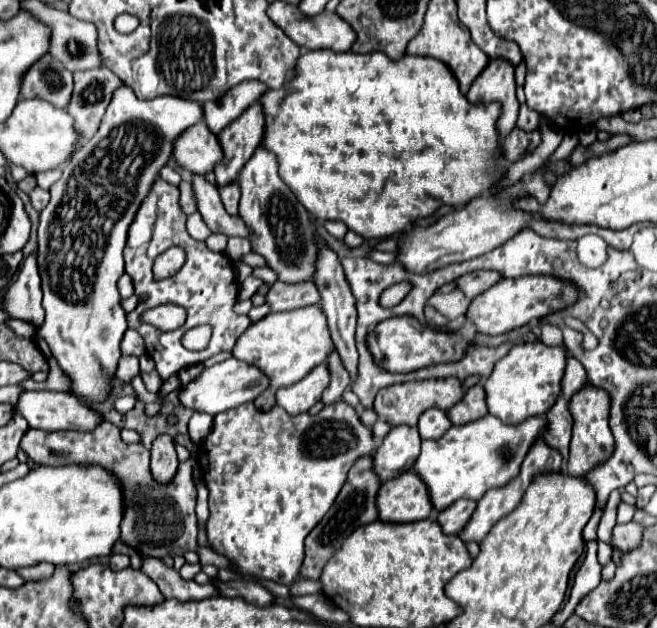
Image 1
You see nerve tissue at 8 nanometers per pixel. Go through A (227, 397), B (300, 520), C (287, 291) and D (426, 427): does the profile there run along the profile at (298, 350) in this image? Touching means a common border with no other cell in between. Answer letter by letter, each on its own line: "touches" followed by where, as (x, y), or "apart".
A: touches (256, 367)
B: touches (262, 410)
C: touches (295, 309)
D: apart

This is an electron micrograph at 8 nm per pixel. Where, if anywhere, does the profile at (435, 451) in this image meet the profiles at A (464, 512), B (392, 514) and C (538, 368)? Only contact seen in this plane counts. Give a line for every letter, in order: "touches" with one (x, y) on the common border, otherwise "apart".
A: touches (455, 501)
B: touches (426, 487)
C: touches (514, 423)

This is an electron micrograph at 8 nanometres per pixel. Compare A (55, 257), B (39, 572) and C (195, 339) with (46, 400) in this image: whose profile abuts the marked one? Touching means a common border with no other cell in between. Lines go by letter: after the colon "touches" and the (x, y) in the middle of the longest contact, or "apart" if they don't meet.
A: touches (81, 401)
B: apart
C: apart

